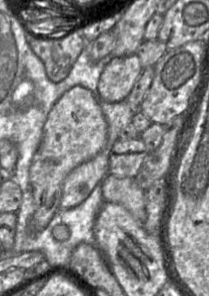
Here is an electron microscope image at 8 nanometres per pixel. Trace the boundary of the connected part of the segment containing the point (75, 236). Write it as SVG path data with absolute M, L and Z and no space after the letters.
M100 182L96 185L94 190L84 202L74 208L64 210L57 214L60 215L60 218L55 219L63 219L63 222L58 223L62 225L57 226L53 231L55 239L58 241L66 240L65 247L71 247L74 249L81 243L96 245L94 225L104 202L105 200L102 193L102 182Z

